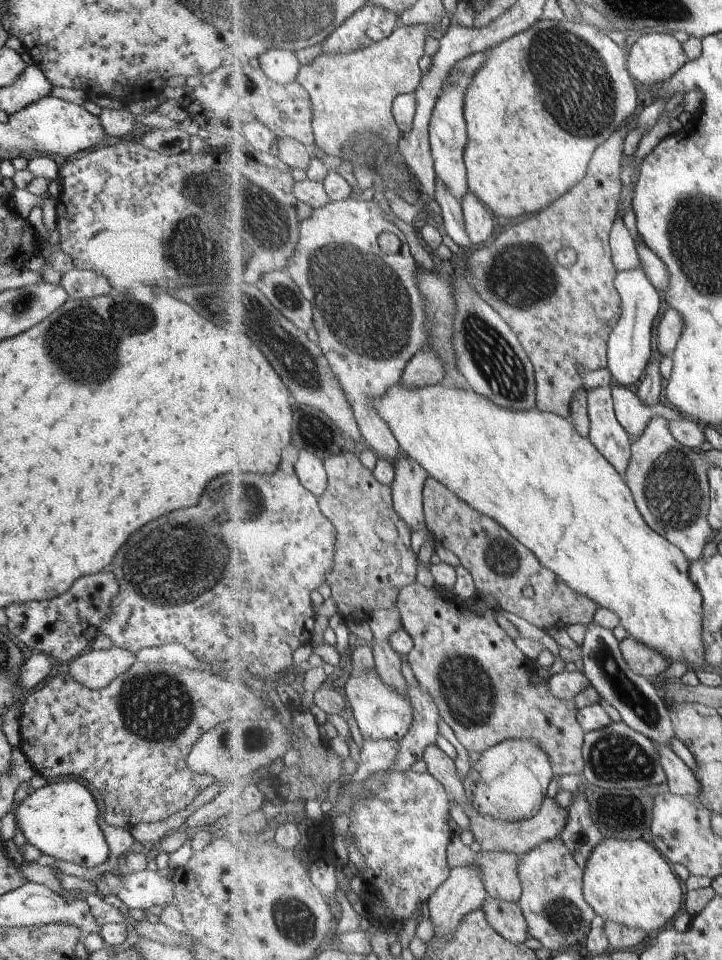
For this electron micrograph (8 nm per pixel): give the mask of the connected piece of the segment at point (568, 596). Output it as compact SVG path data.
M430 476L423 488L423 512L425 512L425 527L433 535L435 545L441 544L453 551L461 560L462 566L466 567L466 570L472 575L476 591L495 595L503 610L535 626L545 628L545 630L555 630L555 627L565 630L569 624L586 625L594 622L595 613L599 610L594 600L576 593L558 574L555 574L555 571L543 566L538 555L515 538L507 527L472 507L465 499L435 477Z

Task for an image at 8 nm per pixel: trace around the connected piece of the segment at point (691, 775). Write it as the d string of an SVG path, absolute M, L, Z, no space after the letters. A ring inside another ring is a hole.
M655 744L667 775L669 792L676 795L697 796L701 790L701 783L696 778L695 772L689 769L669 745Z

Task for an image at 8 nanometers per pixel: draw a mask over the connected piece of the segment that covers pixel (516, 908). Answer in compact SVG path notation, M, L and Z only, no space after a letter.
M489 897L482 909L490 925L509 942L523 943L529 938L528 922L519 903Z

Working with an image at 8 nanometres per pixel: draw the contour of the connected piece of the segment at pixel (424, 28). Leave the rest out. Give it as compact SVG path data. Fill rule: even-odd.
M400 24L391 36L382 41L373 43L364 49L359 49L344 54L323 53L317 56L310 65L302 66L297 80L310 92L314 104L314 133L316 144L320 150L328 155L337 156L347 160L346 154L349 148L365 133L375 133L383 137L392 147L397 149L397 144L403 135L393 114L394 100L403 93L415 93L422 81L419 60L425 55L425 44L431 35L429 25L403 25Z

